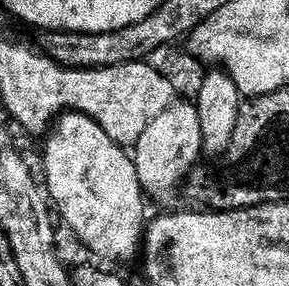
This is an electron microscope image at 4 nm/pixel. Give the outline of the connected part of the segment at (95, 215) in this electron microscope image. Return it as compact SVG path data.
M64 113L45 140L42 180L54 212L63 216L89 252L107 261L136 260L145 232L145 194L132 154L109 139L97 122L80 113Z

